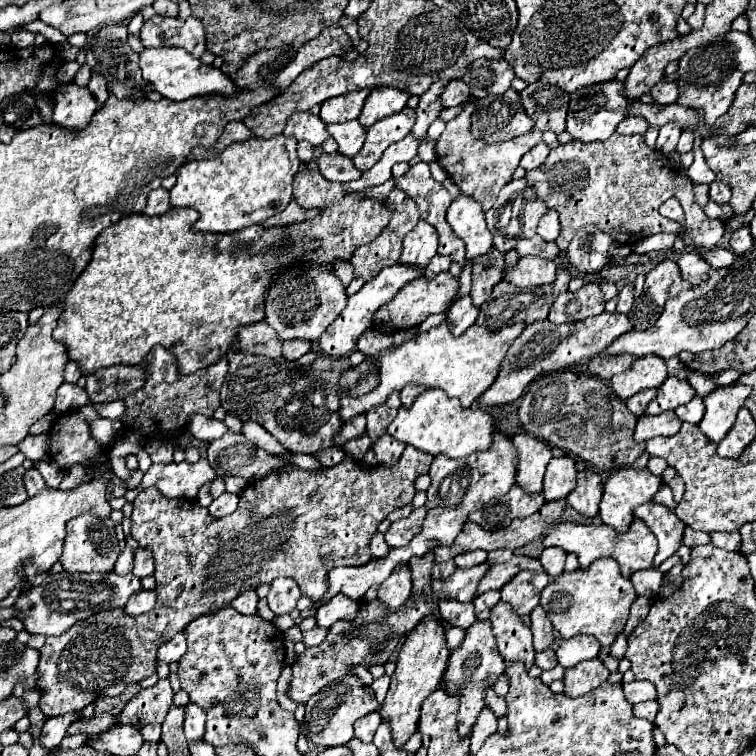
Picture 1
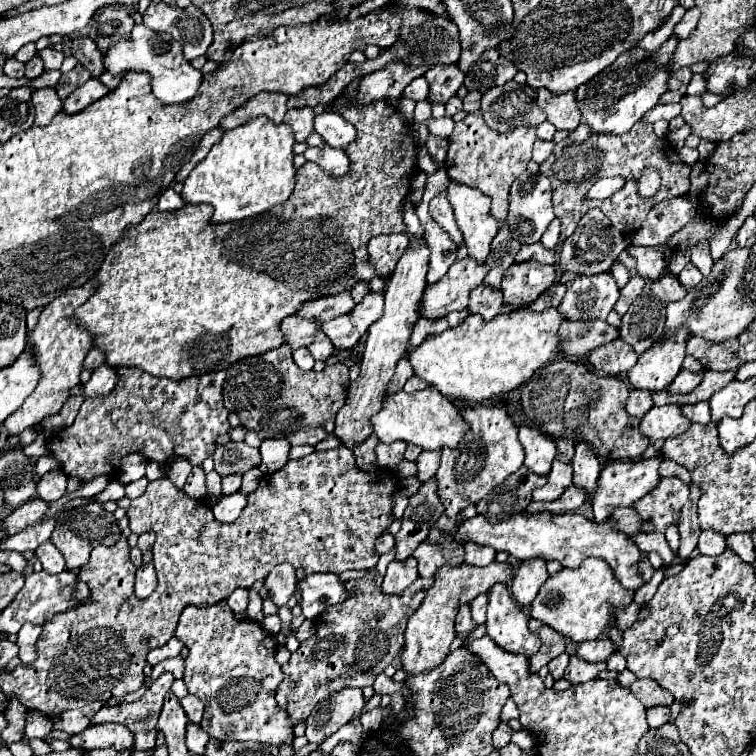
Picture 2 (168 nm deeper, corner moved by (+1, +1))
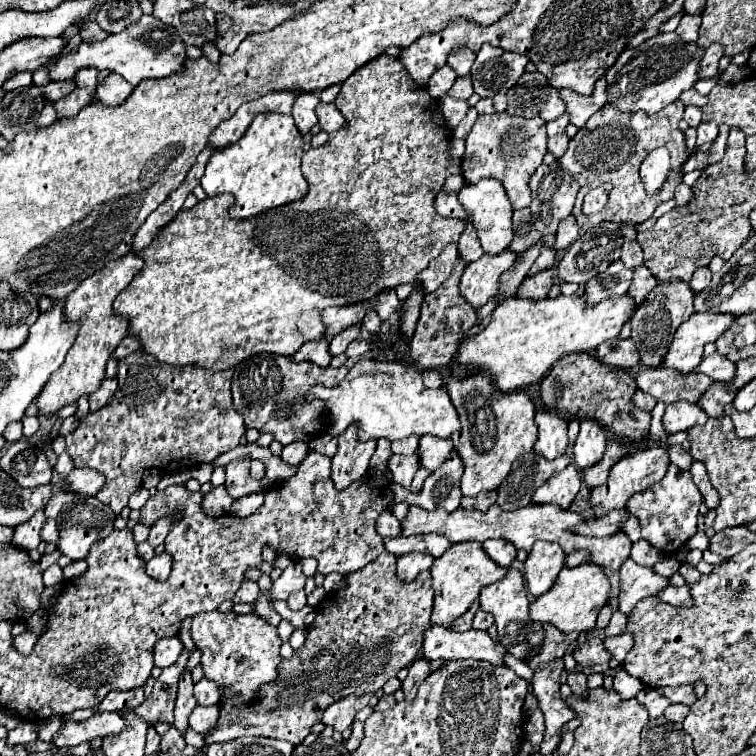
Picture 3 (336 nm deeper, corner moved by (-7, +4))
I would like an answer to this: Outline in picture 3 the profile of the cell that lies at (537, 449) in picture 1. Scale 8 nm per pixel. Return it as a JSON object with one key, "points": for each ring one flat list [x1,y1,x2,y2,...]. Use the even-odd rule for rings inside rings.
{"points":[[537,411,535,423,539,427,535,451,547,461,553,461,555,457,563,455,567,449,567,421,559,419,559,415,555,413]]}

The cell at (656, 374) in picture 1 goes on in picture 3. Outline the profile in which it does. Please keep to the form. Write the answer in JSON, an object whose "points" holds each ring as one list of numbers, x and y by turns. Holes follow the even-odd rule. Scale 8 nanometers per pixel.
{"points":[[693,313,685,323,675,331,673,343,663,357,661,367,677,369,679,373,693,373,701,363,703,345,715,341,735,317,731,315,715,315,715,313]]}

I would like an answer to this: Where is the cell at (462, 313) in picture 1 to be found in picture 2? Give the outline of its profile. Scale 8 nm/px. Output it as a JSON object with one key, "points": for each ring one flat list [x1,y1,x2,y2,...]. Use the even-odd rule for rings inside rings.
{"points":[[487,284,477,286,471,292,469,310,471,310,471,314,481,314,485,320,495,318,503,310,503,292,497,288,491,288]]}

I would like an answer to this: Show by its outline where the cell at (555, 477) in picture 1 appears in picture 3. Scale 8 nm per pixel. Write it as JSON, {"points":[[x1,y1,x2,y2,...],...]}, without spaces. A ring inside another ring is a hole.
{"points":[[569,465,561,473,549,477,533,493,533,503,553,503,567,509,575,499,575,495,579,493,579,487,581,487,581,473,575,465]]}

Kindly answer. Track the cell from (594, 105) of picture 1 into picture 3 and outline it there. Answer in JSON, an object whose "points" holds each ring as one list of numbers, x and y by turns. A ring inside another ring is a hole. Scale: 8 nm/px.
{"points":[[659,33,653,39,647,39,643,45,635,49,625,49,619,59,605,71,607,81,607,105,619,109,621,113,637,113,643,111,647,115,653,115,673,103,681,91,687,91,697,81,697,67,699,59,703,55,703,49,697,49,695,43,685,43,677,33]]}

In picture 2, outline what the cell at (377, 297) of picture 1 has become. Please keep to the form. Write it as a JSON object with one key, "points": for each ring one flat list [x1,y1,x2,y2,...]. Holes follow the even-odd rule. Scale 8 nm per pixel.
{"points":[[367,294,361,304,349,316,339,316,323,324,323,332,333,342,335,348,353,348,359,338,369,330,369,326,381,316,383,294]]}

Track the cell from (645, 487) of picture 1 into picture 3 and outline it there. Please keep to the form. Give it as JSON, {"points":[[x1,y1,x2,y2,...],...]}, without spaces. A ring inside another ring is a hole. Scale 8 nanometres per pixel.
{"points":[[655,445,655,447,649,447,649,449,623,457,621,461,617,461,611,467,607,483,597,487,595,491,591,491,591,507,595,509,595,513,623,509,627,505,627,501,631,499,631,495,641,493,641,491,649,489,651,485,659,483,663,479,663,475,667,473,667,467,669,467,669,449,663,445]]}

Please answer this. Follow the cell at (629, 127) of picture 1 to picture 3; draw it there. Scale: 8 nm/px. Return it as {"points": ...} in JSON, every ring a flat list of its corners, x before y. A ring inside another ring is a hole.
{"points":[[689,89,689,91,681,93,677,101,681,101,685,107,691,107,691,105,695,105,695,107,703,107,703,103,707,101,707,97,699,95,695,89]]}

